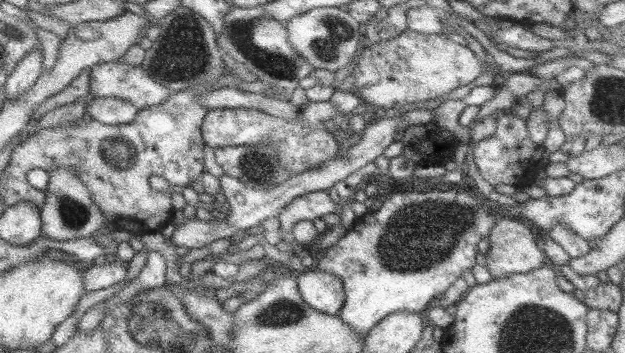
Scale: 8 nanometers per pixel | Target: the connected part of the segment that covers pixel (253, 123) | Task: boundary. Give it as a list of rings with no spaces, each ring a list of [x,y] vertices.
[[[330,100],[325,102],[308,102],[300,110],[300,116],[294,120],[282,119],[273,115],[266,115],[261,111],[248,108],[215,109],[205,112],[200,123],[203,145],[210,149],[230,147],[232,145],[249,145],[264,143],[274,149],[278,166],[288,175],[298,175],[302,171],[317,169],[323,162],[333,159],[341,151],[342,144],[336,141],[322,121],[331,119],[338,114]]]

